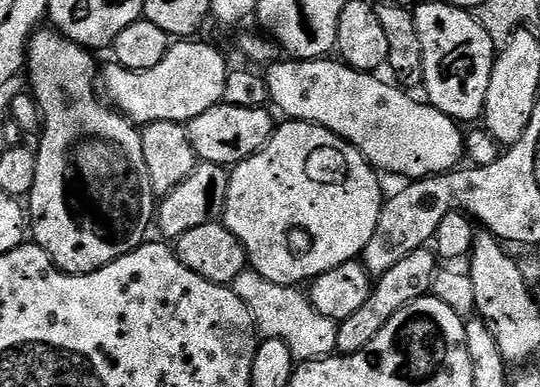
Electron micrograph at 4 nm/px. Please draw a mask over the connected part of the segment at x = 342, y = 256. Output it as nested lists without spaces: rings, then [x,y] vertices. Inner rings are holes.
[[[306,121],[282,122],[258,153],[232,166],[223,223],[243,243],[249,265],[263,279],[297,287],[323,275],[323,271],[331,271],[331,267],[360,258],[367,243],[371,243],[371,235],[375,235],[383,196],[378,174],[354,145]]]

